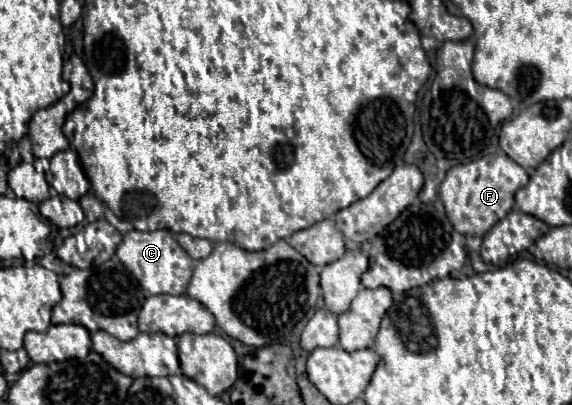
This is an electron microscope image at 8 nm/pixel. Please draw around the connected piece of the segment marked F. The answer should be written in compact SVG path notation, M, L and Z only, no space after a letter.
M486 155L466 165L456 165L448 169L438 195L446 207L446 215L454 229L462 235L482 237L490 227L504 219L514 205L516 189L528 183L528 173L516 165L508 155Z

